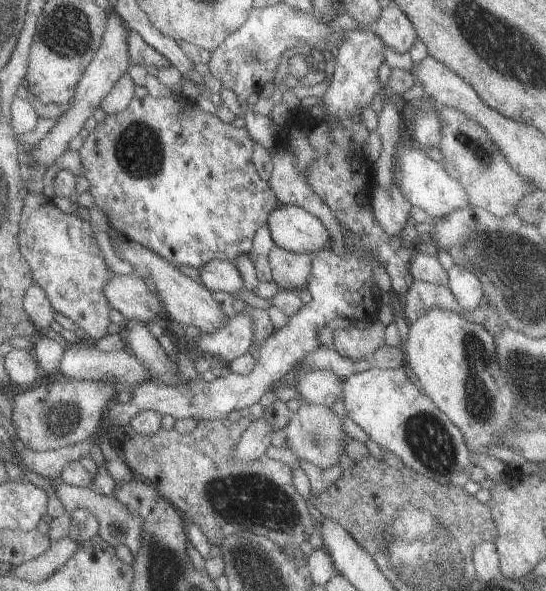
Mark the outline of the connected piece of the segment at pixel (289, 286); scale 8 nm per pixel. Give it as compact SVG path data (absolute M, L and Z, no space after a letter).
M272 247L268 251L268 265L272 273L272 281L282 291L302 291L306 287L306 281L310 279L310 267L312 267L312 255L310 253L290 253L282 247Z

